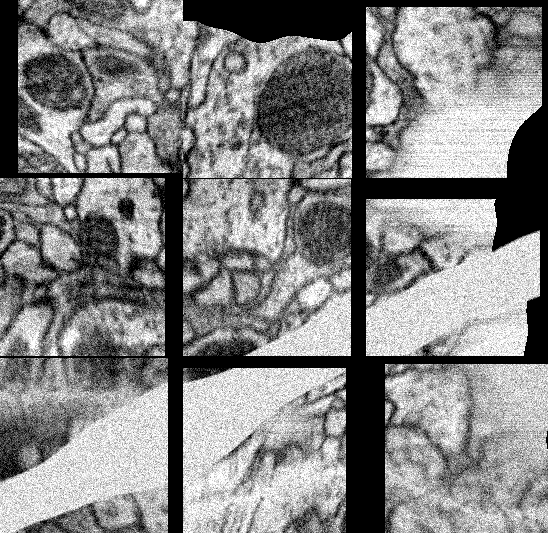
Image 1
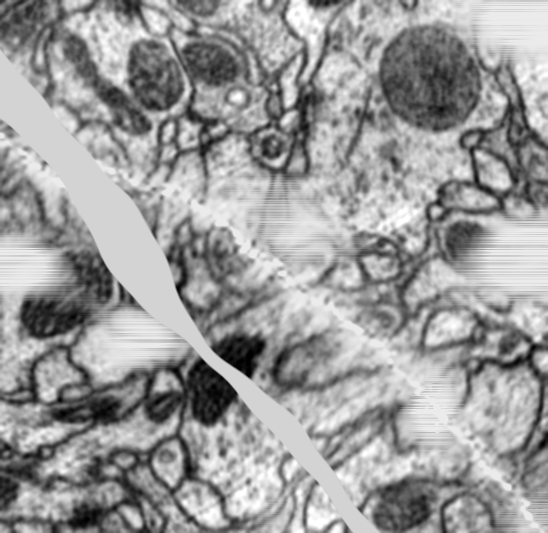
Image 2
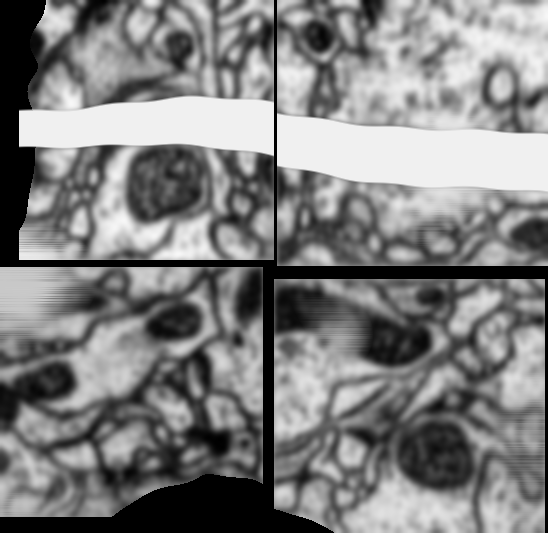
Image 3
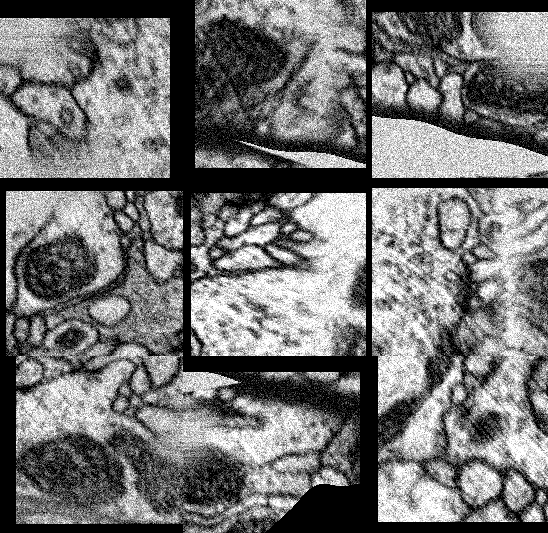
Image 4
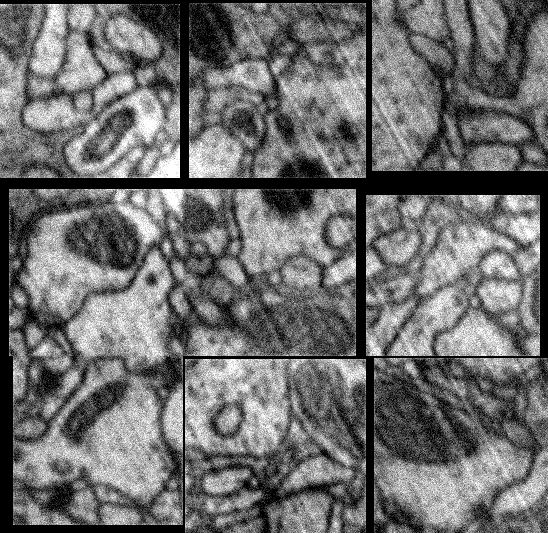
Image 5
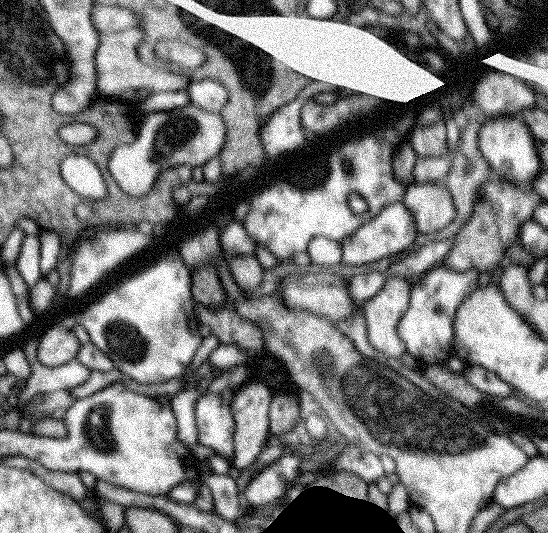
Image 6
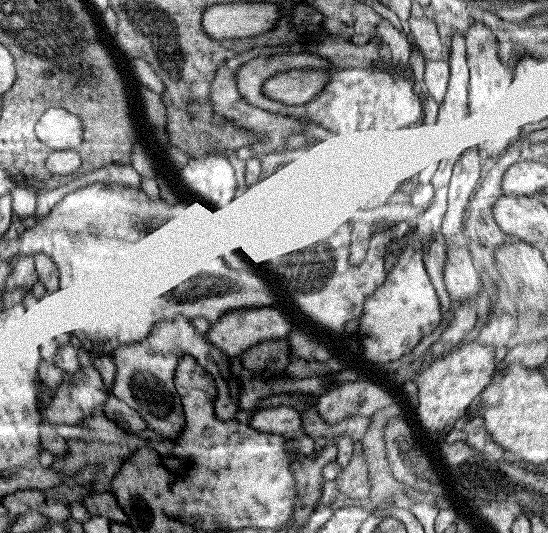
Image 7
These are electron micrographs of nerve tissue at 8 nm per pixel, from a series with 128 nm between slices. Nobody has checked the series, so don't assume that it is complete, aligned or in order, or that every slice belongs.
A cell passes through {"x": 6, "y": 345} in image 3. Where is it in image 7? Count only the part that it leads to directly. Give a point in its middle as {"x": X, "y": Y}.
{"x": 99, "y": 504}

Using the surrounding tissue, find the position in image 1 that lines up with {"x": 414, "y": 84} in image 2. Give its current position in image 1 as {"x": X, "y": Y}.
{"x": 293, "y": 110}

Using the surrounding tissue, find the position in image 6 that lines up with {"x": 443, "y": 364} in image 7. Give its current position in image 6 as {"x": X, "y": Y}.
{"x": 423, "y": 286}

